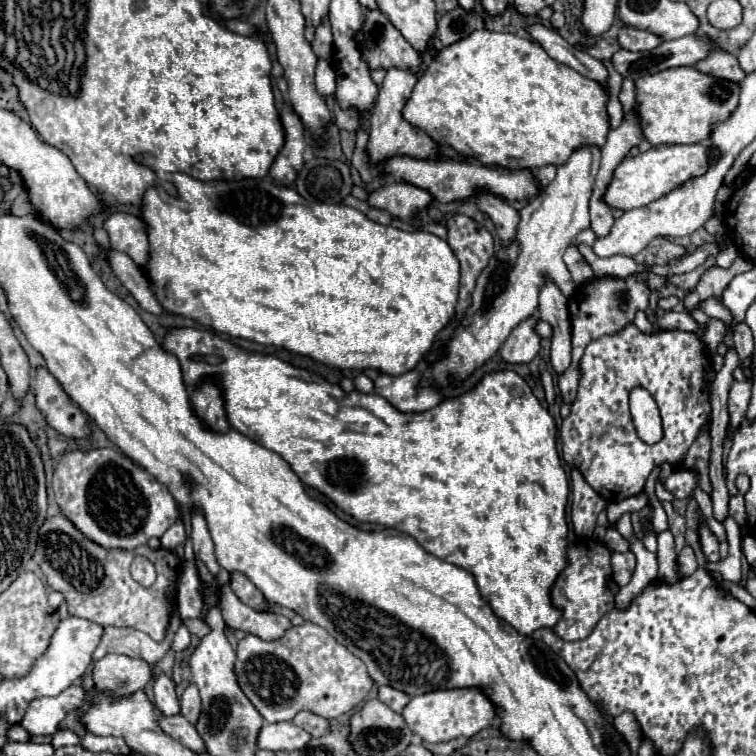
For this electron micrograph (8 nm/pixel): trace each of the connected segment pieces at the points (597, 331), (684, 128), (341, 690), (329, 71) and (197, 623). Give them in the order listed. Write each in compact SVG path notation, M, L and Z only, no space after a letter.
M632 275L626 279L602 277L602 279L594 279L590 283L576 287L574 295L570 295L570 299L568 299L568 309L570 309L570 317L572 317L572 363L570 363L568 371L558 377L558 387L560 387L562 399L566 403L572 403L576 397L576 389L578 389L578 381L580 381L580 359L584 355L586 345L594 339L600 339L602 335L618 333L622 327L632 323L634 313L638 309L648 307L648 297L650 297L648 285L644 281L636 281Z
M674 67L646 75L636 81L636 91L636 103L644 123L642 133L652 145L708 141L712 129L736 111L740 97L738 83L704 75L694 67Z
M310 621L292 627L278 641L264 641L248 633L238 641L236 657L234 673L238 685L268 723L292 721L298 711L312 711L326 719L336 719L360 705L374 685L366 665L326 629Z
M318 59L318 65L316 65L316 89L318 89L318 93L322 97L334 95L336 71L334 71L332 63L326 61L326 59Z
M196 617L196 619L184 619L184 621L182 621L182 625L184 625L184 627L188 627L188 631L190 631L192 635L196 635L198 639L202 639L202 637L208 633L206 623L204 623L202 619L198 619L198 617Z

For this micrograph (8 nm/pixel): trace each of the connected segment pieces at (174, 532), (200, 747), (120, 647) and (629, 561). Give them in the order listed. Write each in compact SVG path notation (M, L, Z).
M178 519L178 521L160 537L162 547L168 549L168 551L174 551L174 547L180 545L180 543L184 543L184 541L186 541L186 523L184 523L184 519Z
M162 715L162 717L158 717L158 725L166 735L176 739L184 747L188 747L196 753L204 751L204 743L202 743L196 727L192 723L188 723L186 719L182 719L182 715L174 715L174 717L164 717Z
M104 627L102 635L102 655L106 653L122 653L130 657L146 659L148 663L158 663L164 653L170 649L174 637L174 629L168 629L164 641L156 643L146 633L136 629L122 629L122 627Z
M631 551L624 553L614 552L611 556L612 578L619 587L630 582L636 566L636 558Z

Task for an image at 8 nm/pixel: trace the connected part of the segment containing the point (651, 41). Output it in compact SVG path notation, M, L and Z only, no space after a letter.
M620 27L618 43L622 49L628 49L628 51L650 51L650 49L658 47L658 43L662 43L662 39L654 33L642 31L642 29Z

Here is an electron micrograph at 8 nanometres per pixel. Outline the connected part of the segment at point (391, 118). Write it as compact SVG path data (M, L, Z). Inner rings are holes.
M396 67L388 69L386 79L380 85L380 95L378 95L376 107L374 107L372 117L370 117L370 139L368 139L368 145L366 145L370 165L378 165L378 163L382 163L390 157L396 157L396 155L408 155L412 159L426 159L426 161L440 157L438 143L434 139L430 139L422 129L410 125L402 115L402 109L408 103L416 83L418 83L418 79L416 79L414 73L402 71L402 69L396 69Z

